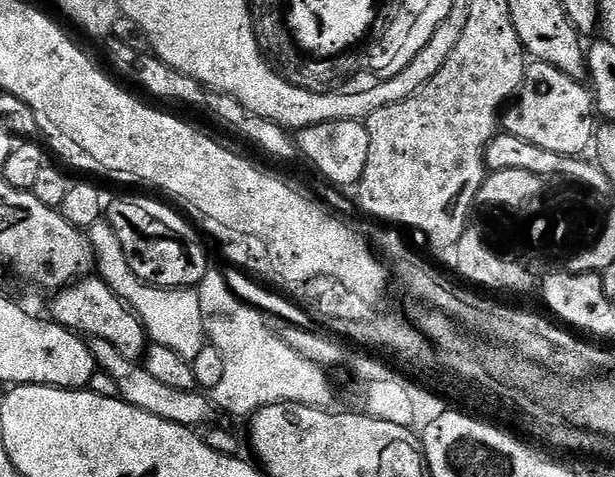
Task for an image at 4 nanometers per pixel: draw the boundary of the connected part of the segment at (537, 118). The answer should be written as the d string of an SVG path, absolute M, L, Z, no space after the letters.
M533 62L526 67L520 92L504 109L503 128L515 138L539 146L539 150L551 150L551 154L560 156L581 156L588 148L590 151L595 140L593 116L594 95L581 80L573 80L550 64Z

